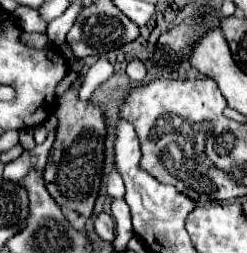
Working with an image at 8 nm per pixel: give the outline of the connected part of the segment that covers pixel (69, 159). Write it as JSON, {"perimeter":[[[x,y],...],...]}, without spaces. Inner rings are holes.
{"perimeter":[[[73,86],[57,100],[57,110],[71,112],[59,112],[57,144],[51,152],[51,162],[55,162],[57,166],[45,166],[45,188],[61,208],[75,210],[81,216],[89,218],[101,184],[105,122],[101,110],[95,104],[81,102],[77,98],[77,90],[79,86]]]}

